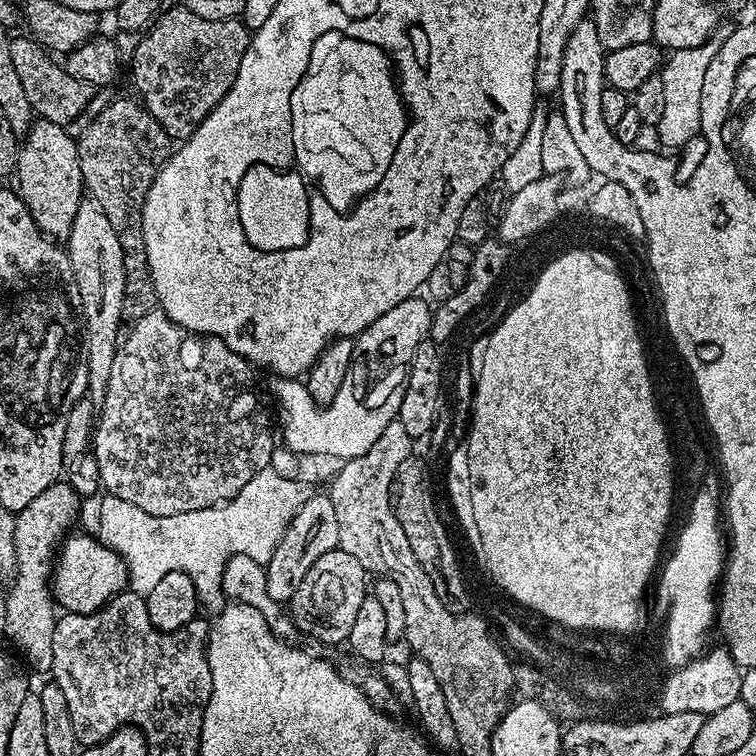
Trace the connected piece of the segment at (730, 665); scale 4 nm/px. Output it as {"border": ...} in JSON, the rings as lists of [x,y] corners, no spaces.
{"border":[[[714,648],[705,651],[696,660],[689,662],[671,673],[672,677],[663,681],[659,689],[660,709],[665,716],[697,712],[704,717],[714,714],[731,702],[739,700],[743,671],[733,660],[728,648]]]}

